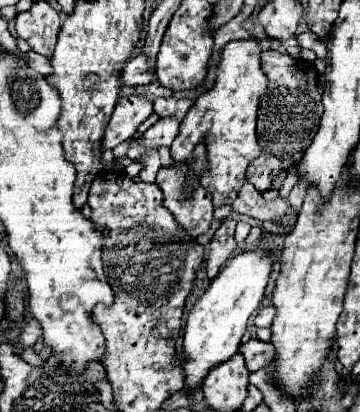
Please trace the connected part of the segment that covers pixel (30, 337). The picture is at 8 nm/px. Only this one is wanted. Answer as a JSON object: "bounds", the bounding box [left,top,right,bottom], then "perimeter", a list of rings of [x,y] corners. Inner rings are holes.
{"bounds":[19,319,42,347],"perimeter":[[[31,319],[27,323],[27,327],[23,327],[23,331],[19,333],[19,341],[23,347],[33,347],[41,335],[42,329],[39,327],[39,323],[35,319]]]}

